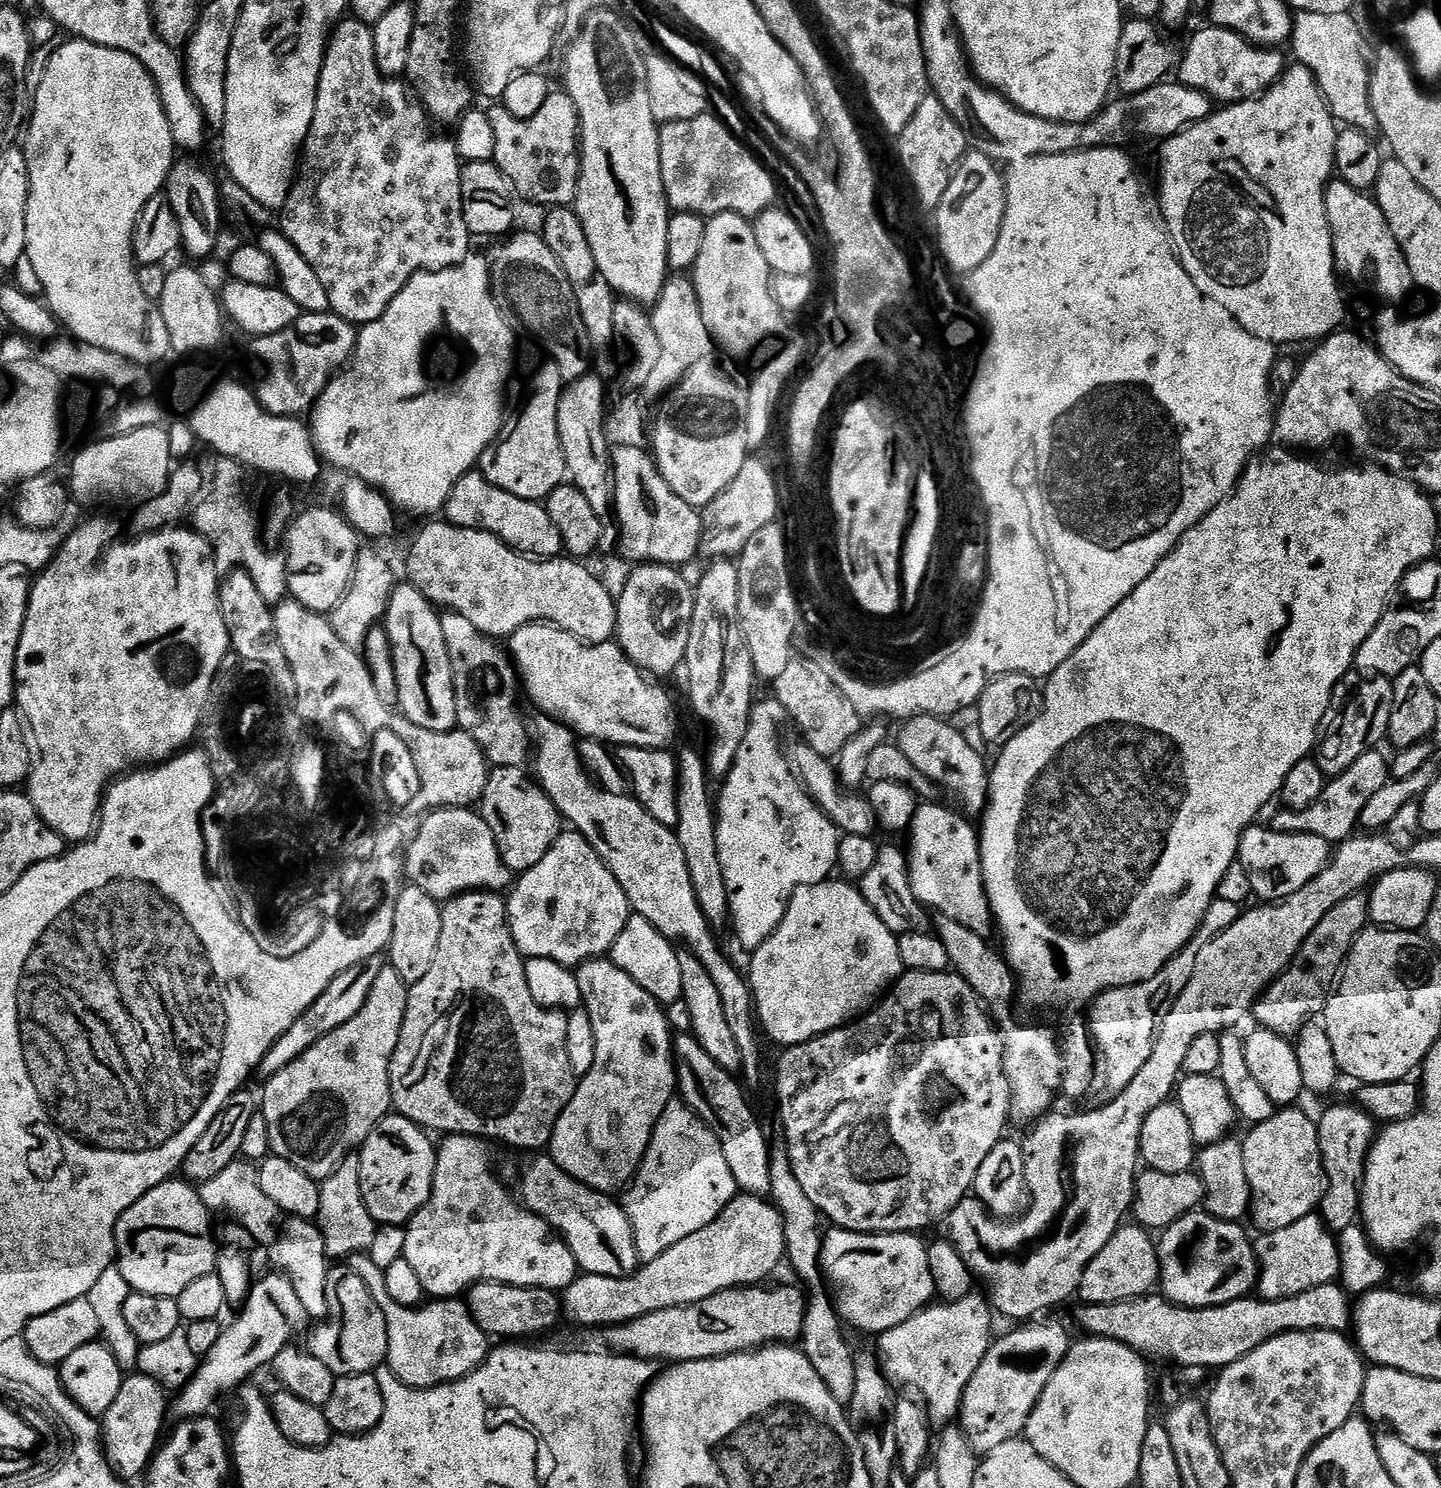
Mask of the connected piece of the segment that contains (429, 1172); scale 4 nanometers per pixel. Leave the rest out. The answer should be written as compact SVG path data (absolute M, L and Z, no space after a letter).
M389 1114L359 1149L362 1198L377 1225L407 1225L412 1215L430 1198L437 1153L431 1139L433 1137L425 1129L405 1116Z

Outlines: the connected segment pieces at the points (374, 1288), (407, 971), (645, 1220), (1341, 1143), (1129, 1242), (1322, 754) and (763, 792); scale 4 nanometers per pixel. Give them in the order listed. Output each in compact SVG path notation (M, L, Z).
M371 1255L353 1256L350 1264L356 1267L353 1268L355 1275L360 1276L362 1282L366 1282L370 1294L374 1294L374 1302L380 1304L388 1327L386 1364L406 1386L437 1388L440 1384L453 1384L455 1380L466 1378L477 1368L483 1367L490 1356L490 1338L468 1313L467 1303L456 1298L433 1299L423 1306L407 1308L386 1295L384 1269L373 1262Z
M414 882L407 886L409 888L399 889L395 897L396 904L391 905L394 914L394 930L386 941L386 956L391 968L404 979L405 984L411 986L422 982L422 978L426 978L426 973L434 963L438 941L442 935L442 914L440 913L442 904L433 893L426 891L425 888L419 888Z
M669 1106L662 1114L658 1126L652 1135L650 1146L644 1155L644 1161L636 1171L634 1179L627 1185L622 1197L624 1212L630 1218L636 1235L636 1245L641 1257L655 1258L666 1249L673 1248L682 1238L690 1238L694 1230L710 1226L718 1214L738 1194L736 1179L730 1172L730 1162L722 1152L718 1138L704 1125L699 1116L687 1106Z
M1349 1102L1326 1109L1318 1116L1316 1129L1326 1181L1322 1215L1330 1231L1339 1234L1353 1227L1361 1219L1360 1198L1364 1182L1364 1164L1378 1135L1378 1124L1363 1108Z
M1120 1227L1114 1238L1110 1238L1108 1245L1090 1262L1090 1266L1086 1266L1078 1293L1085 1305L1126 1303L1128 1300L1149 1295L1157 1287L1160 1278L1157 1241L1149 1229L1133 1227Z
M1353 670L1336 683L1330 706L1320 723L1318 743L1314 749L1316 764L1331 778L1350 770L1362 754L1385 743L1394 702L1393 681L1386 676L1361 674Z
M772 706L772 709L757 707L753 711L746 738L738 748L738 758L728 777L723 779L724 789L720 796L718 792L714 804L718 858L722 862L722 878L726 878L730 924L736 927L736 936L748 954L755 952L762 942L771 938L774 930L778 930L797 888L820 884L838 868L842 833L797 780L785 749L780 749L780 728L776 720L785 719L785 716L784 709L779 706Z

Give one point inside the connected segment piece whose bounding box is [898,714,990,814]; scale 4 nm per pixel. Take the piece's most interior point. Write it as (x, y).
(937, 749)

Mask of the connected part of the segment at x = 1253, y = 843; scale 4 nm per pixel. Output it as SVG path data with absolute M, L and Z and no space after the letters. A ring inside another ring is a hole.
M1253 826L1242 834L1238 864L1239 867L1244 867L1244 872L1248 875L1253 897L1260 902L1279 902L1290 898L1290 894L1298 894L1302 886L1314 882L1314 878L1322 874L1331 860L1333 849L1328 841L1314 834L1274 832L1264 828Z

